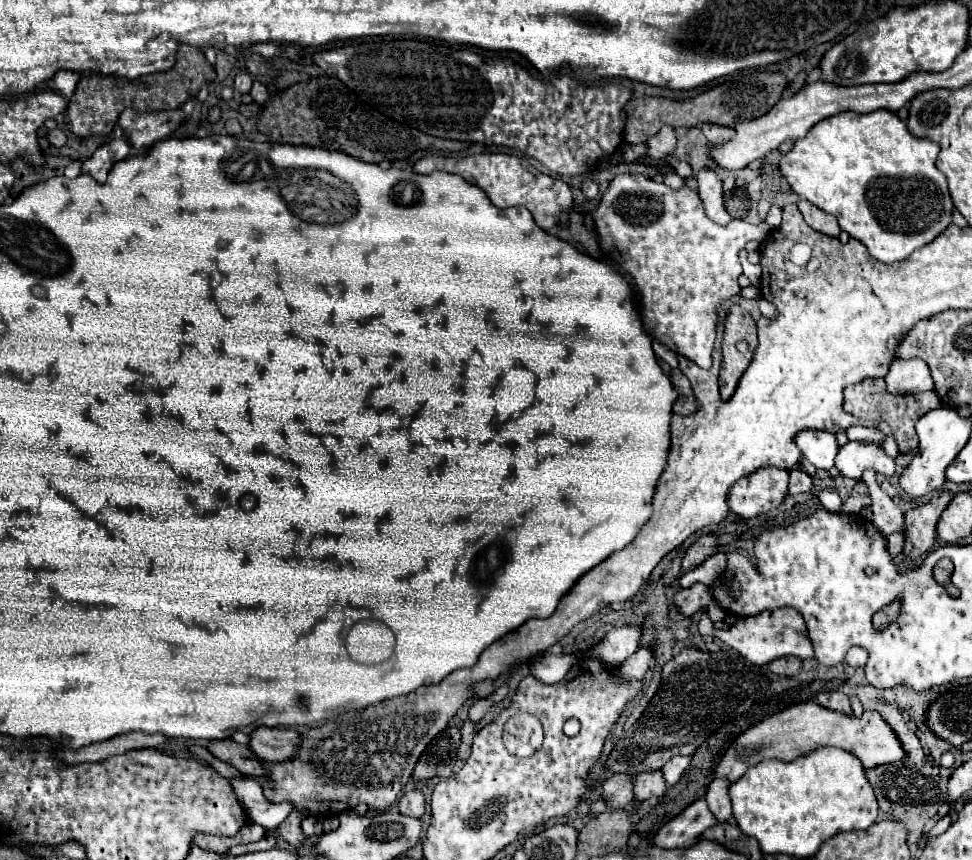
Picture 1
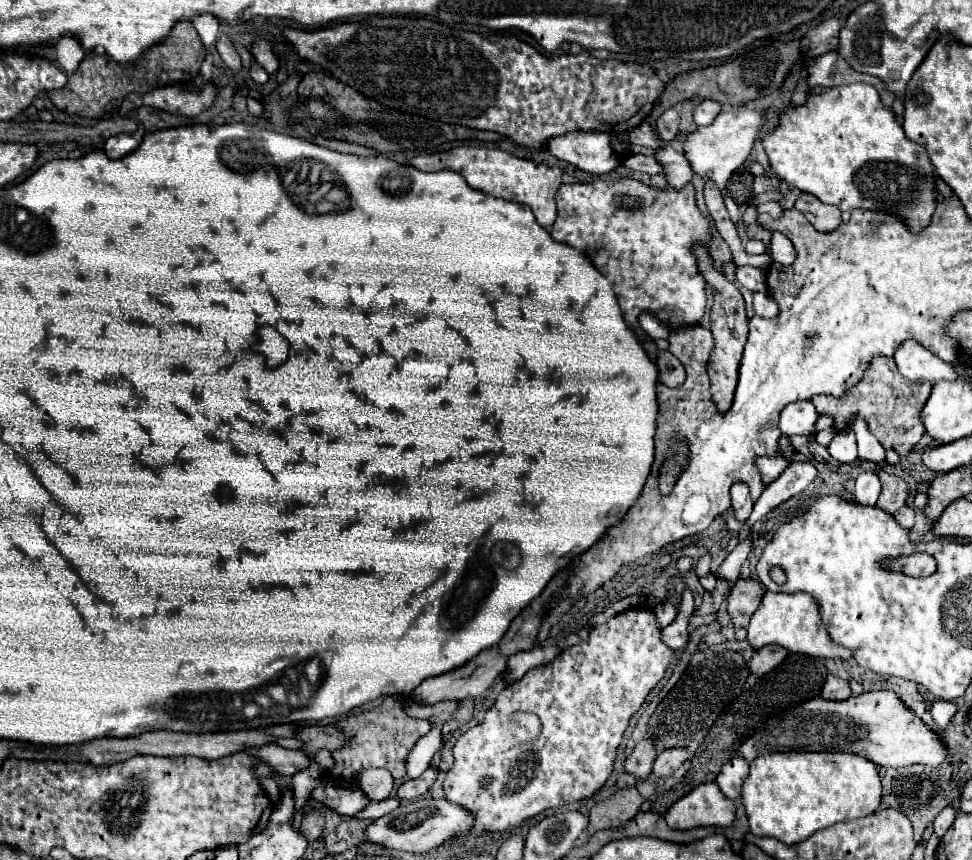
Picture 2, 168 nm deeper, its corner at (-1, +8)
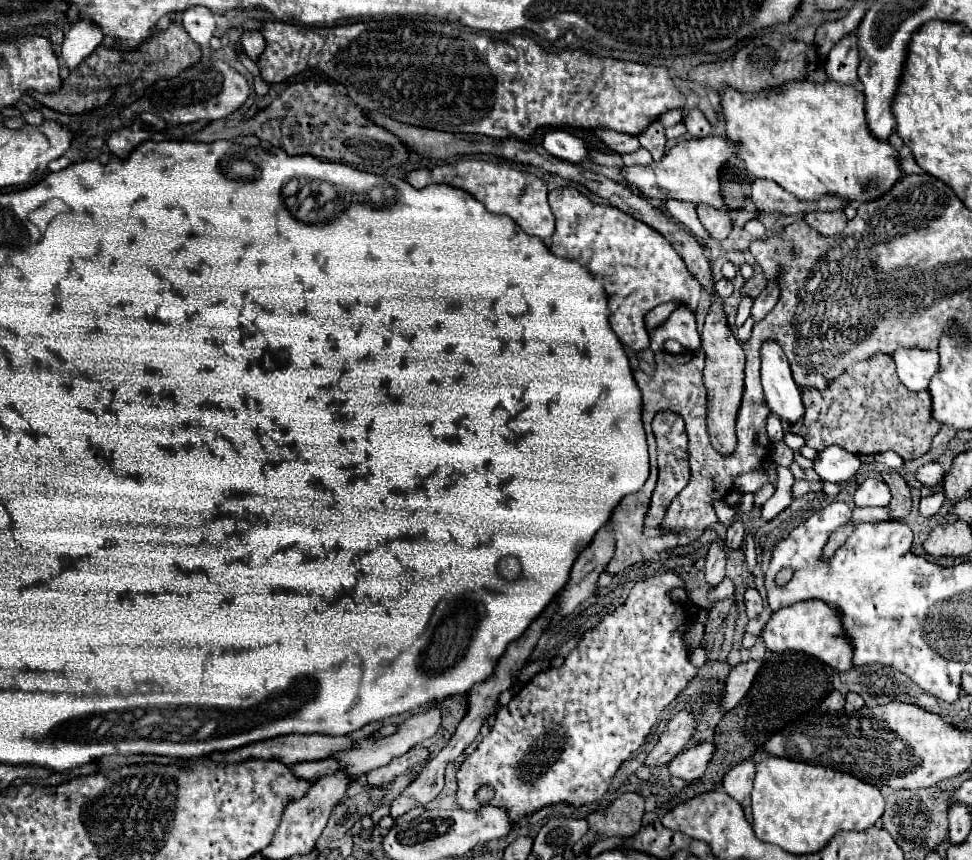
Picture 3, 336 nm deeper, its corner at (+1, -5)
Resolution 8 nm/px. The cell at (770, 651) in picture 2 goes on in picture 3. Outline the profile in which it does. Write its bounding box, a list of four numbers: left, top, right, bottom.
[721,660,763,710]

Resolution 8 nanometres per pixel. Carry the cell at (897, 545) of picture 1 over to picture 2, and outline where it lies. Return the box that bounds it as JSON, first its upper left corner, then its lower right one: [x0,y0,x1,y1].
[893,507,915,529]

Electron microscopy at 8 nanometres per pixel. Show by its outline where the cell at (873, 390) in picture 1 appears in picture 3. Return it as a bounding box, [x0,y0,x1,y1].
[791,354,941,460]

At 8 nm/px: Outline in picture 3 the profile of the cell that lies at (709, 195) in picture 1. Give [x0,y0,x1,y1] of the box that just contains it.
[697,204,733,240]

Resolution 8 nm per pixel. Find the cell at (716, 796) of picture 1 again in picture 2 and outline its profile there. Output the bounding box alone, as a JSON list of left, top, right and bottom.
[717,755,749,799]

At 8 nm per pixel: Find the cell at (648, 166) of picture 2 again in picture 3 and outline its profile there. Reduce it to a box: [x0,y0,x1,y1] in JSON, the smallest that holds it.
[623,148,653,166]

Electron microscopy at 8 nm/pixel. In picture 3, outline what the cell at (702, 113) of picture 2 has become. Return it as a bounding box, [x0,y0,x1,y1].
[683,110,711,138]

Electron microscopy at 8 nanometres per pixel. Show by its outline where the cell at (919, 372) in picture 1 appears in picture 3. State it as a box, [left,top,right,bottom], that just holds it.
[893,348,939,392]

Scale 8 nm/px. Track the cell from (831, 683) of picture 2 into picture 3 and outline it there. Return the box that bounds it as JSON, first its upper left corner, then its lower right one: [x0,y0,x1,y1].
[821,690,845,712]

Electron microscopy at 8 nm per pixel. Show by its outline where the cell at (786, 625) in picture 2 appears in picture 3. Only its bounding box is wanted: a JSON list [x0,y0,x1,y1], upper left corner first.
[759,600,851,672]

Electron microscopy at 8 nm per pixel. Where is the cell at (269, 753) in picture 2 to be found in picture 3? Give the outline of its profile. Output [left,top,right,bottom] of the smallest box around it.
[289,758,339,782]

